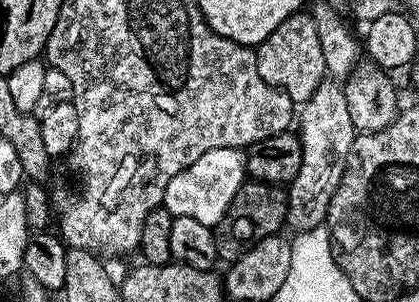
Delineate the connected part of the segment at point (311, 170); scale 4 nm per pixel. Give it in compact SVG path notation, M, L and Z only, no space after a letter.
M337 80L322 81L308 100L301 102L296 132L302 140L302 158L300 171L296 171L294 180L288 186L286 225L299 234L312 231L325 222L332 195L344 175L346 160L356 136L352 115L348 115L345 88Z

